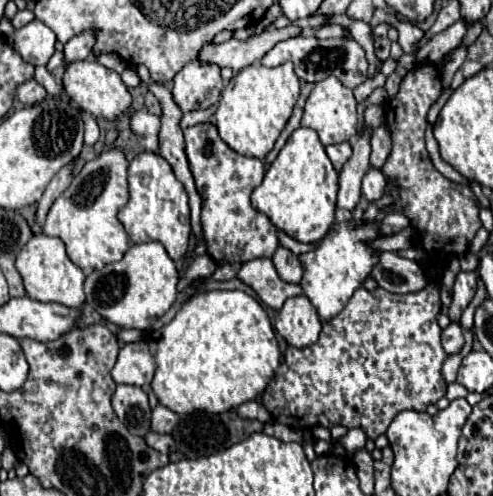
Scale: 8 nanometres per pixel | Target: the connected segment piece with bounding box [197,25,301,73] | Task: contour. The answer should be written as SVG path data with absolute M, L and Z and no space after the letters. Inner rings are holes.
M289 25L285 29L271 27L265 33L251 37L249 41L231 39L231 41L219 43L219 45L205 43L197 57L201 61L215 63L219 67L229 67L229 69L233 69L237 73L243 67L259 61L275 43L279 43L283 39L289 39L289 37L295 37L295 35L299 35L299 31L301 29L297 25Z

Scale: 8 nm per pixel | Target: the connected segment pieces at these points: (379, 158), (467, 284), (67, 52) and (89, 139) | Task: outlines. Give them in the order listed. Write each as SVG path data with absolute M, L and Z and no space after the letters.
M377 127L371 133L371 167L381 169L391 153L391 137L385 127Z
M459 273L455 279L455 287L453 287L453 299L449 305L449 319L453 323L459 323L463 309L469 305L469 301L473 299L477 291L477 273Z
M85 31L83 35L75 35L73 39L69 39L63 49L65 65L79 61L79 59L87 59L91 55L93 43L95 43L95 35L91 35L91 31Z
M91 117L85 121L85 145L93 145L97 139L99 139L99 127Z

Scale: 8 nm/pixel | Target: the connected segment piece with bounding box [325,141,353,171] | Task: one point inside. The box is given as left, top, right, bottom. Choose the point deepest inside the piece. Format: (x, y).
(339, 153)

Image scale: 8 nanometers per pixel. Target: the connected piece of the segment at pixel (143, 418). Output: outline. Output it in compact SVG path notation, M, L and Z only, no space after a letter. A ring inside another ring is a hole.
M117 385L113 395L113 409L121 423L139 437L145 437L151 429L151 407L147 393L141 387Z

